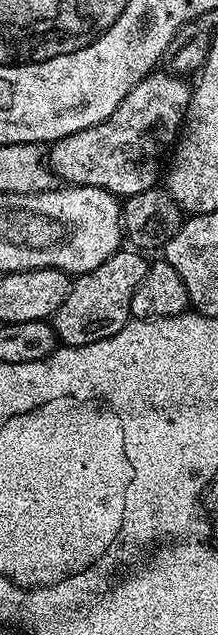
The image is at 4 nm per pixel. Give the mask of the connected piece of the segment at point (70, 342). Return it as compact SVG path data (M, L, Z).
M120 249L109 261L97 265L97 269L78 276L53 316L56 340L65 347L80 347L113 337L113 333L120 331L132 318L133 293L137 293L137 285L141 285L141 277L145 277L148 266L146 254L135 249Z

